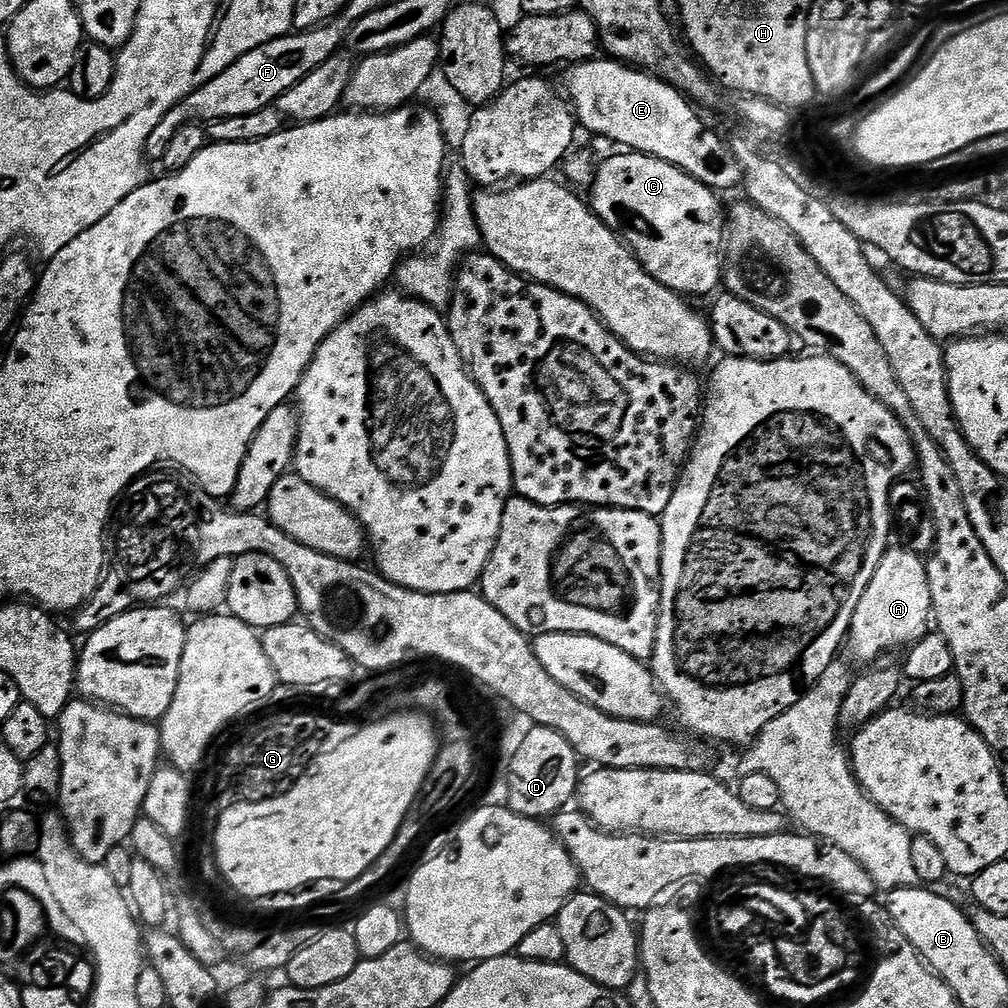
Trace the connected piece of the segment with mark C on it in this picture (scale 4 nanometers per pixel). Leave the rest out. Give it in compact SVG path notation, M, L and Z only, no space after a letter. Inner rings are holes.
M631 150L619 154L621 156L612 156L609 160L601 159L592 179L590 207L596 217L627 244L636 260L655 280L662 282L662 286L685 298L715 293L715 288L719 289L722 284L722 245L726 223L725 209L720 209L721 197L678 166L662 162L662 158Z

